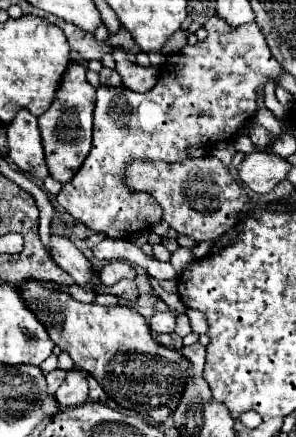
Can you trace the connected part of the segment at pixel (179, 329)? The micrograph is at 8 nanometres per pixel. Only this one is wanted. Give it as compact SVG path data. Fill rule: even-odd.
M179 314L176 317L176 329L175 333L181 338L184 338L186 335L192 332L189 318L186 314Z

